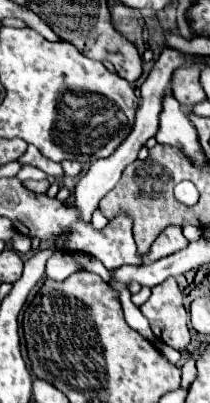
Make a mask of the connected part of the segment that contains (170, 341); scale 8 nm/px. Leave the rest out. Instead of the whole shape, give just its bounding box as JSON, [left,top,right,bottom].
[139,277,191,351]

